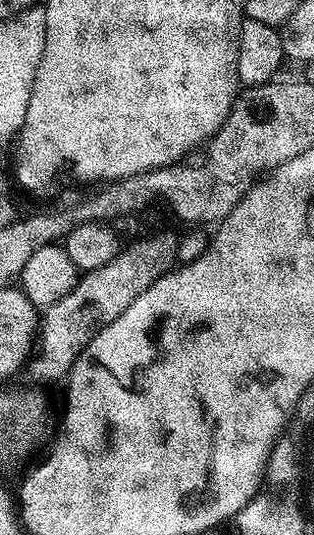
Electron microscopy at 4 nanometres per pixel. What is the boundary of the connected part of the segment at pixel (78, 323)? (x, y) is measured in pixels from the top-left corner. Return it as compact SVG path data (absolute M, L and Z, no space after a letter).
M156 233L153 237L144 237L141 241L136 241L133 245L125 244L120 253L106 267L98 267L94 271L84 273L77 280L76 285L58 303L47 306L42 313L42 332L38 337L38 348L30 361L32 373L40 381L56 381L67 378L68 372L72 370L72 364L78 359L80 350L102 331L146 287L158 283L162 275L166 275L170 270L177 268L178 262L178 237L172 233Z

